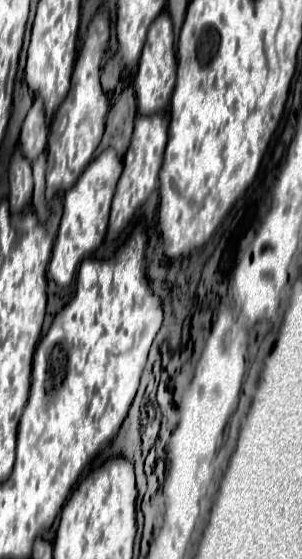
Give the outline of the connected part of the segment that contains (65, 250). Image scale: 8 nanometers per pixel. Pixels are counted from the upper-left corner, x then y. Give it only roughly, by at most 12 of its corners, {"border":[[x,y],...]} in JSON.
{"border":[[106,149],[66,191],[50,267],[74,281],[104,241],[122,173]]}

